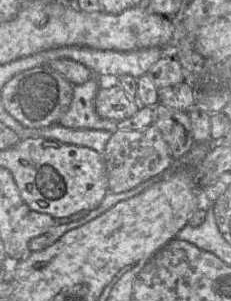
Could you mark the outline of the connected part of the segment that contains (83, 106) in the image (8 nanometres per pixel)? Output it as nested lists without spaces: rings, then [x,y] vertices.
[[[96,76],[81,85],[75,85],[70,107],[58,124],[75,129],[106,130],[111,133],[117,131],[117,122],[101,118],[95,110],[95,98],[99,89]]]

